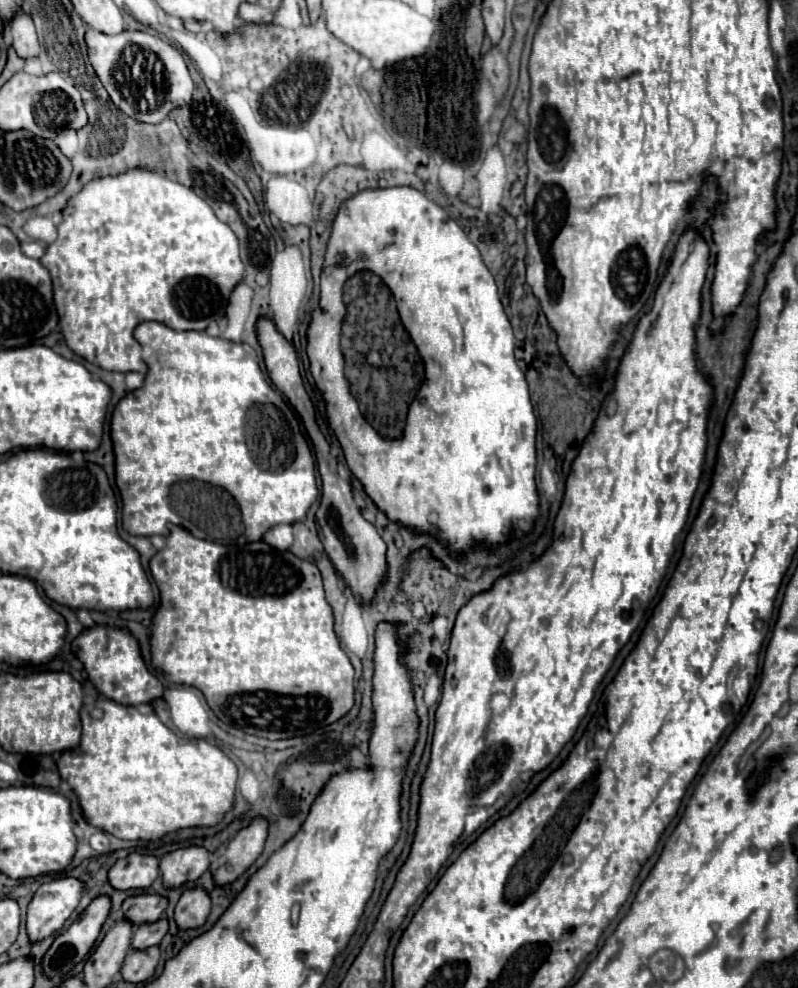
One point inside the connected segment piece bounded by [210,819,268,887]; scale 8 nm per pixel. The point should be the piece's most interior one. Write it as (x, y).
(228, 865)

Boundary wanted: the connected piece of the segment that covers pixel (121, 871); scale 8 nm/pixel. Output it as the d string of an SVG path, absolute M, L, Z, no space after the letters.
M132 853L126 859L118 859L108 871L108 881L118 891L148 889L158 877L158 859L150 855Z

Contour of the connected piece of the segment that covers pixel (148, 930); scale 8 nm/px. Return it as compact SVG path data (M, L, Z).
M160 919L160 921L150 923L150 925L134 925L132 929L134 929L132 931L132 949L144 951L144 949L154 947L162 941L162 937L168 931L168 921Z

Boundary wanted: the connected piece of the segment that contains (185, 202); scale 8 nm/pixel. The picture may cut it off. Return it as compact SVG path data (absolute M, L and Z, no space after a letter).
M134 169L134 171L128 171L124 175L116 175L116 177L92 179L76 197L72 197L68 201L68 207L64 209L64 219L58 225L58 239L52 245L48 245L40 263L52 275L54 305L56 305L58 315L60 315L60 325L62 325L66 345L76 355L84 357L86 361L90 361L90 363L106 369L106 371L120 371L120 373L136 371L142 375L146 375L148 365L142 359L142 345L134 339L134 329L140 323L160 321L174 331L190 331L190 329L204 331L212 321L218 321L226 315L230 293L244 277L244 263L240 259L240 241L238 241L236 233L214 215L212 207L202 197L198 197L192 189L188 189L176 181L170 181L164 175L158 175L154 171L142 171L142 169Z

